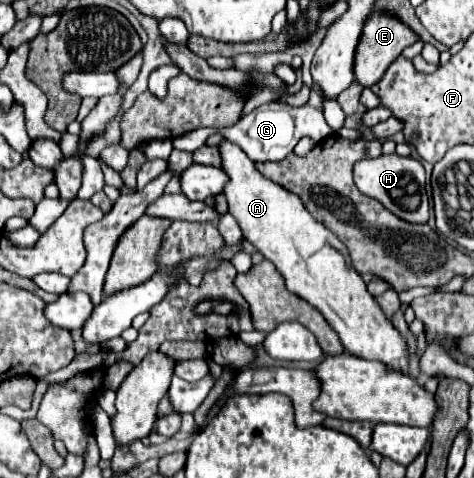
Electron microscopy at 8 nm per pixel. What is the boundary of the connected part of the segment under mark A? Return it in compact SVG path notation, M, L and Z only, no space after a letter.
M222 141L220 153L222 169L230 177L224 189L228 213L234 215L244 237L264 255L264 259L274 263L278 273L284 277L286 287L294 295L302 297L324 315L348 353L382 361L388 365L388 369L400 371L400 359L406 357L406 343L384 317L376 299L368 295L366 283L354 271L348 249L342 245L342 241L320 225L294 193L266 179L254 167L250 157L238 149L238 145Z

